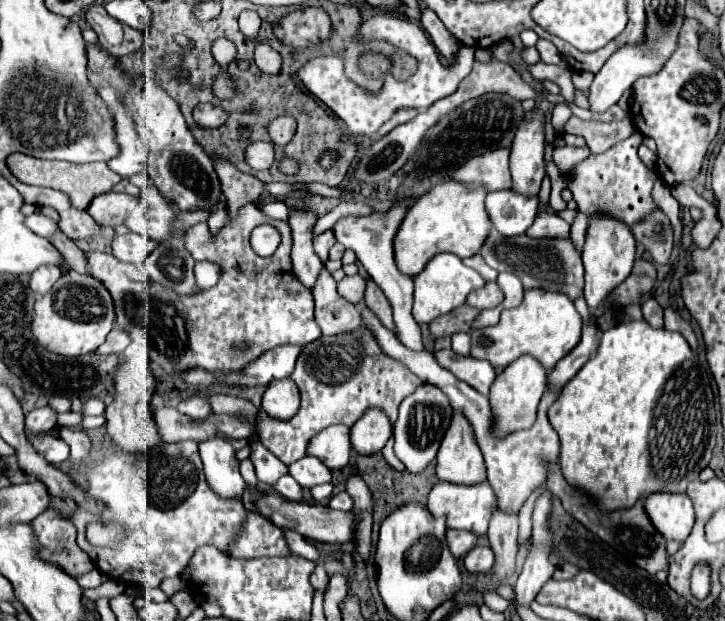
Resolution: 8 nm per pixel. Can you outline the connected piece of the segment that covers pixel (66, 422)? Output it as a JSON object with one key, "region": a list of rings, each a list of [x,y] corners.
{"region":[[[75,412],[57,414],[57,424],[59,424],[59,426],[73,426],[73,428],[79,428],[79,424],[81,424],[81,414],[75,414]]]}

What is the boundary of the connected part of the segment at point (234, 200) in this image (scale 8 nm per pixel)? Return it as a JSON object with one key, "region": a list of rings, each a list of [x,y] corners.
{"region":[[[219,160],[213,162],[213,164],[215,164],[215,172],[221,180],[223,194],[225,194],[225,200],[227,200],[229,220],[235,220],[239,210],[245,204],[253,204],[265,194],[265,184],[251,174],[239,172],[231,164],[221,164]]]}

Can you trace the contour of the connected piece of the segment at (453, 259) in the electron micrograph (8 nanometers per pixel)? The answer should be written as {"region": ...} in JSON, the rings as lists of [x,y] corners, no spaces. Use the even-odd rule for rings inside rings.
{"region":[[[441,252],[441,254],[433,256],[433,260],[423,268],[423,272],[419,272],[417,276],[413,276],[413,280],[415,280],[413,318],[419,324],[423,324],[423,322],[429,324],[437,316],[447,314],[451,310],[455,310],[457,306],[463,306],[469,292],[485,286],[485,280],[473,268],[465,266],[459,256],[447,254],[447,252]]]}

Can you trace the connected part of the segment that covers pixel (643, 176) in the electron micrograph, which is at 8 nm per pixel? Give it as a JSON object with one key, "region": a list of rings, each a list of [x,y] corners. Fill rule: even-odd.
{"region":[[[633,132],[627,140],[615,144],[607,152],[591,154],[587,160],[583,160],[577,166],[577,170],[569,178],[569,190],[573,192],[579,210],[589,220],[595,216],[611,216],[615,220],[623,220],[629,228],[633,228],[649,214],[659,210],[651,196],[653,184],[657,182],[655,172],[653,168],[645,166],[637,156],[637,148],[641,140],[643,140],[641,132]]]}

